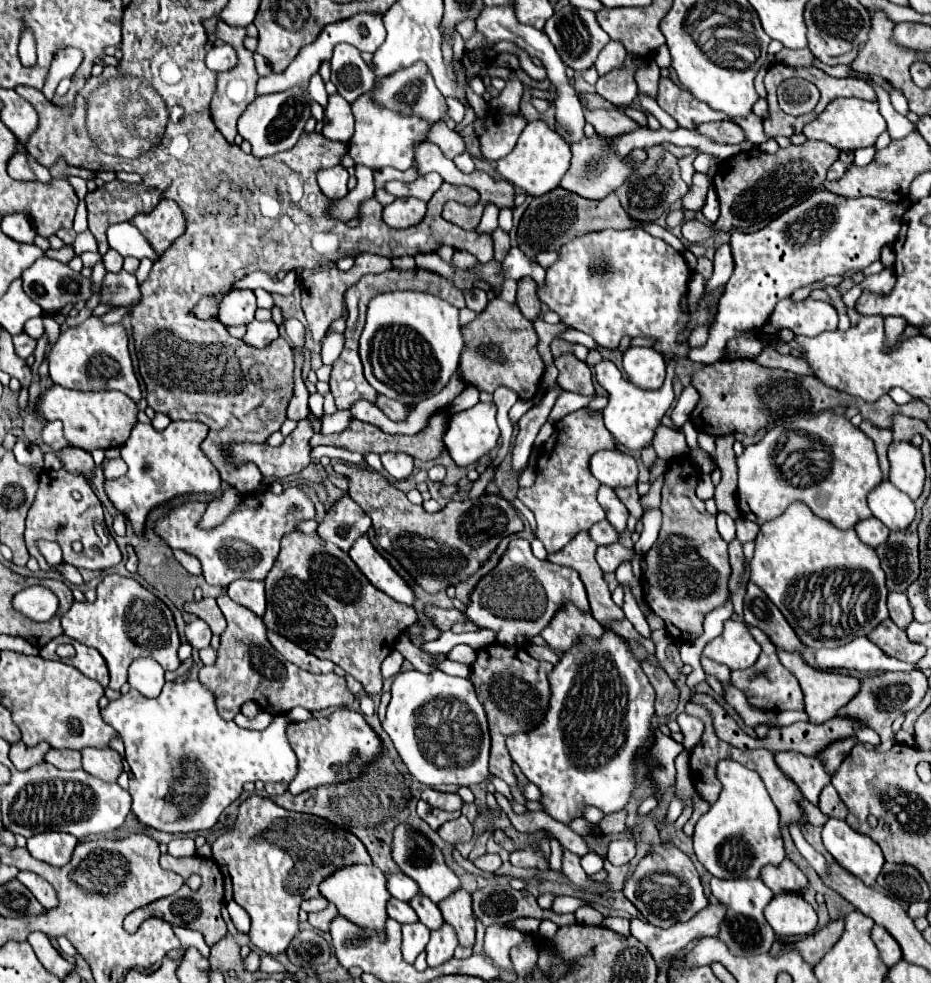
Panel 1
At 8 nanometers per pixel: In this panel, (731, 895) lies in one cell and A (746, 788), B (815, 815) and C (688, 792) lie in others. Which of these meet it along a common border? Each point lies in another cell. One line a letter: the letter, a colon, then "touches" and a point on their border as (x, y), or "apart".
A: touches (735, 879)
B: apart
C: apart

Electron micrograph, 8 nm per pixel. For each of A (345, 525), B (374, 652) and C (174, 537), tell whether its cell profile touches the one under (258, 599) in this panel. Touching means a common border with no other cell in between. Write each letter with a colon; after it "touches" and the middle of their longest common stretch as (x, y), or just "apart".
A: apart
B: touches (265, 598)
C: touches (244, 578)

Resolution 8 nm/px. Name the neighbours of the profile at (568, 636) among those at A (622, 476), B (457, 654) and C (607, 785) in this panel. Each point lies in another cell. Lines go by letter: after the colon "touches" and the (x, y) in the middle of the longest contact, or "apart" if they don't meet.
A: apart
B: apart
C: touches (586, 636)

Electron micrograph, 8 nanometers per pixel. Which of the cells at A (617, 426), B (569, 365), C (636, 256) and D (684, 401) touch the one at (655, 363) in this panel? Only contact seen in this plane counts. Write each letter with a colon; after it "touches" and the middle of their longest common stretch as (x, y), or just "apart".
A: touches (637, 386)
B: apart
C: touches (658, 351)
D: apart

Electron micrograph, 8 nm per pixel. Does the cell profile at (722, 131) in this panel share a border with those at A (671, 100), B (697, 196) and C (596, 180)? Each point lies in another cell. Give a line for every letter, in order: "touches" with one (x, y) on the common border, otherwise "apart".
A: touches (709, 121)
B: apart
C: apart

